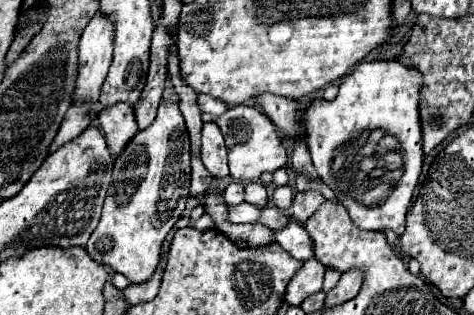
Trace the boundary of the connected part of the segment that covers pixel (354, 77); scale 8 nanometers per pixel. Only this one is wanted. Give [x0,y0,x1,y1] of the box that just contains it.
[305,61,423,235]

